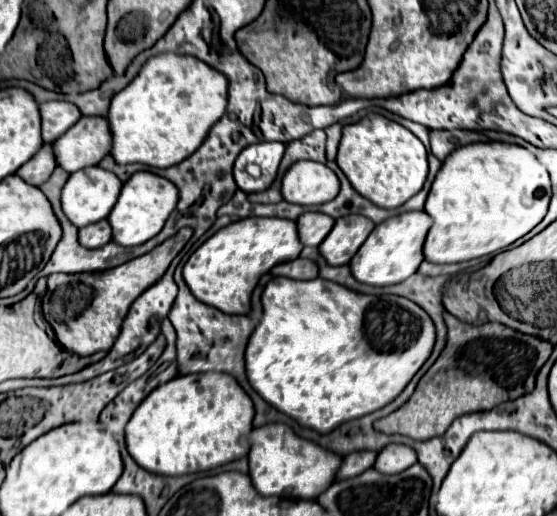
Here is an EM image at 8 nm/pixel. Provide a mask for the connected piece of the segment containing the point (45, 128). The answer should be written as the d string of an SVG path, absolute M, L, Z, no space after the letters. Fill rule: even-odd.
M46 101L40 105L42 115L42 139L44 143L54 143L62 133L66 133L80 117L76 105L66 101Z

